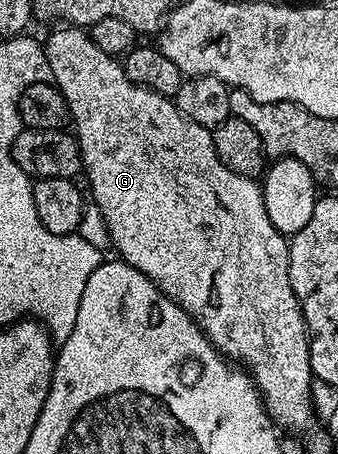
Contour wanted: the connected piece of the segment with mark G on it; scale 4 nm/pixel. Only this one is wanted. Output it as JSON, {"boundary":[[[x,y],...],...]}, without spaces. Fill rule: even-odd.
{"boundary":[[[62,24],[51,30],[54,31],[44,38],[44,45],[48,65],[52,68],[53,83],[64,96],[70,109],[72,130],[82,153],[82,169],[87,182],[85,185],[88,187],[88,194],[93,205],[101,210],[113,249],[118,249],[117,257],[132,268],[144,272],[156,283],[163,294],[169,296],[176,304],[180,304],[180,308],[184,308],[186,315],[200,327],[202,333],[210,339],[211,344],[218,349],[223,358],[237,360],[245,367],[254,385],[257,386],[258,393],[262,395],[262,403],[266,405],[266,411],[283,431],[286,429],[286,432],[294,436],[303,436],[302,434],[308,433],[313,428],[314,422],[316,423],[314,401],[310,391],[311,384],[316,380],[310,367],[310,353],[308,352],[310,341],[306,335],[306,321],[302,315],[302,309],[296,300],[296,292],[292,292],[292,280],[288,276],[290,244],[287,235],[279,232],[272,224],[272,220],[268,220],[268,208],[264,204],[261,185],[253,178],[245,178],[229,170],[216,152],[212,131],[185,118],[167,95],[157,94],[148,88],[137,86],[135,82],[130,82],[124,72],[122,62],[108,52],[100,52],[100,48],[92,44],[89,33],[85,29]]]}

